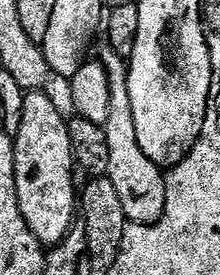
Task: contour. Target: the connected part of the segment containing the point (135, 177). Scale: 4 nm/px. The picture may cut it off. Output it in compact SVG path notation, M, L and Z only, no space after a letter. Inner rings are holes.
M110 48L104 49L101 61L109 76L109 120L105 127L109 140L107 178L113 180L113 188L117 188L117 197L121 200L121 208L125 208L128 223L149 226L158 222L159 217L165 212L167 179L160 166L153 164L153 160L149 160L149 156L141 152L141 144L137 144L133 106L129 104L128 63Z

